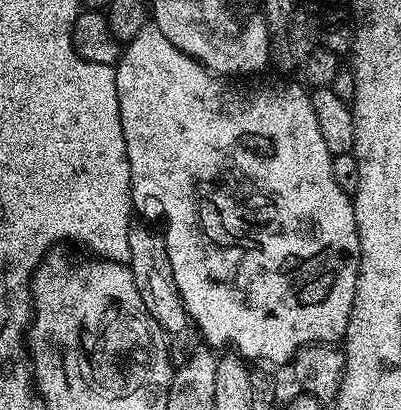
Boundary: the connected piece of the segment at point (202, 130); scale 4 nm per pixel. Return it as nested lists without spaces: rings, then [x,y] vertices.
[[[147,24],[139,32],[139,36],[135,36],[135,40],[124,43],[120,58],[115,63],[117,75],[115,76],[115,88],[119,96],[119,112],[121,113],[121,123],[123,124],[123,140],[127,144],[127,160],[129,161],[129,171],[131,172],[131,196],[133,197],[133,208],[138,215],[142,214],[144,221],[154,224],[162,218],[165,221],[165,234],[163,233],[163,241],[165,243],[165,252],[167,260],[171,262],[171,272],[175,276],[175,288],[179,292],[179,296],[183,300],[185,310],[189,313],[190,323],[199,333],[205,337],[204,345],[209,348],[218,348],[217,346],[234,346],[236,353],[242,359],[248,360],[253,364],[268,364],[270,367],[281,366],[292,363],[293,357],[304,346],[315,346],[318,344],[337,344],[345,337],[345,329],[347,328],[347,320],[351,316],[351,308],[355,300],[355,284],[359,276],[359,260],[361,253],[359,252],[359,232],[355,224],[355,212],[353,211],[353,199],[350,195],[343,192],[343,188],[339,188],[339,184],[335,184],[335,176],[331,176],[331,160],[333,155],[329,153],[327,144],[323,144],[323,135],[319,132],[319,123],[315,121],[315,108],[311,108],[311,100],[309,99],[310,91],[306,89],[300,81],[285,82],[282,86],[236,86],[236,81],[230,80],[225,76],[214,76],[205,66],[200,66],[191,56],[187,56],[183,52],[179,52],[179,48],[175,48],[175,44],[171,44],[167,40],[167,36],[163,36],[163,32],[159,32],[159,28],[152,24]]]

